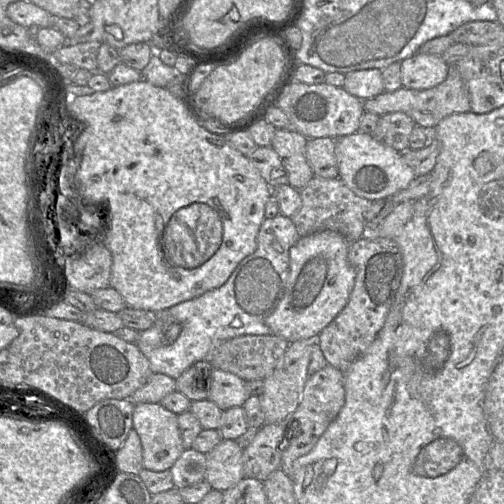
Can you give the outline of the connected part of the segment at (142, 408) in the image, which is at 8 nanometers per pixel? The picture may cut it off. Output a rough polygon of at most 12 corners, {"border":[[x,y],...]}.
{"border":[[134,406],[143,468],[170,470],[184,451],[178,415]]}

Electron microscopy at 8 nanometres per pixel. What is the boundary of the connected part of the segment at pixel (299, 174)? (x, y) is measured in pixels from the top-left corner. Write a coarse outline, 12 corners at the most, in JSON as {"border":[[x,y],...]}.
{"border":[[277,129],[272,148],[292,187],[314,177],[306,158],[308,138]]}

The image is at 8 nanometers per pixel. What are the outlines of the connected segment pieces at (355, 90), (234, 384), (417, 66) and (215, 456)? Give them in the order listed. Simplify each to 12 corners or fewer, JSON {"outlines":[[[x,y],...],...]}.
{"outlines":[[[382,70],[348,72],[343,88],[362,101],[385,91]],[[213,369],[208,400],[222,411],[250,397],[246,381]],[[416,53],[401,61],[402,86],[424,90],[442,83],[449,64]],[[228,439],[206,454],[205,480],[223,493],[244,478],[243,450]]]}

